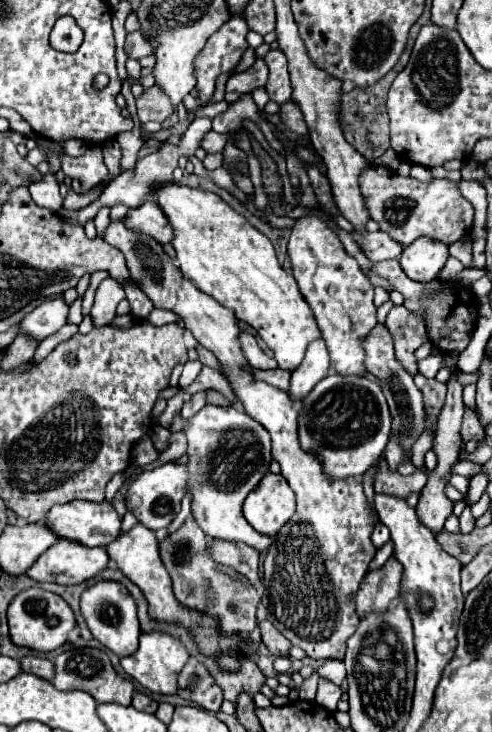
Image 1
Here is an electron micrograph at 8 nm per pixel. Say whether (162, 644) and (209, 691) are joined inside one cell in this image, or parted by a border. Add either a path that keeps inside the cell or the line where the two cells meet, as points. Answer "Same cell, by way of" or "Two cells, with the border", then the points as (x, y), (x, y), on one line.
Two cells, with the border (177, 693), (178, 677), (180, 676), (182, 669), (184, 669), (184, 667), (188, 664), (189, 658), (191, 656)

